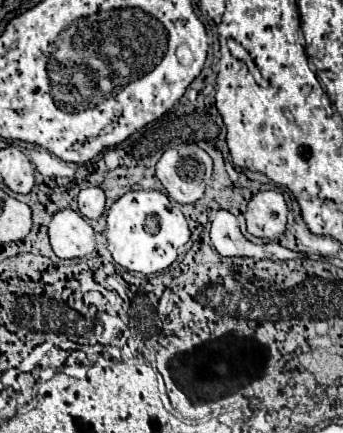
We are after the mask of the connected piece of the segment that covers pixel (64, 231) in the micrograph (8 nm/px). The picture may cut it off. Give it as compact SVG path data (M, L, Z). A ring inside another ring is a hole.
M72 209L54 213L47 233L51 248L60 259L80 259L94 251L92 227Z

